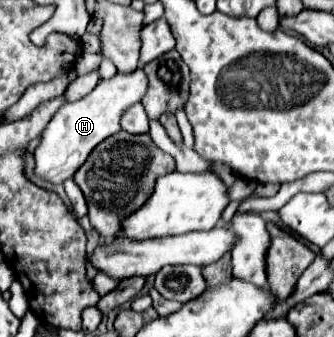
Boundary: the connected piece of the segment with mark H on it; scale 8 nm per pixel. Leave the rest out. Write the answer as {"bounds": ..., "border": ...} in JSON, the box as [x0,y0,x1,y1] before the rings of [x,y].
{"bounds":[35,68,147,184],"border":[[[137,68],[135,72],[125,76],[117,72],[113,78],[107,80],[103,78],[99,80],[97,88],[83,100],[63,104],[47,124],[43,132],[43,142],[35,150],[37,174],[53,184],[63,184],[63,180],[71,178],[99,142],[121,130],[121,116],[125,108],[131,108],[133,104],[141,102],[145,92],[147,92],[147,76],[143,68]]]}

